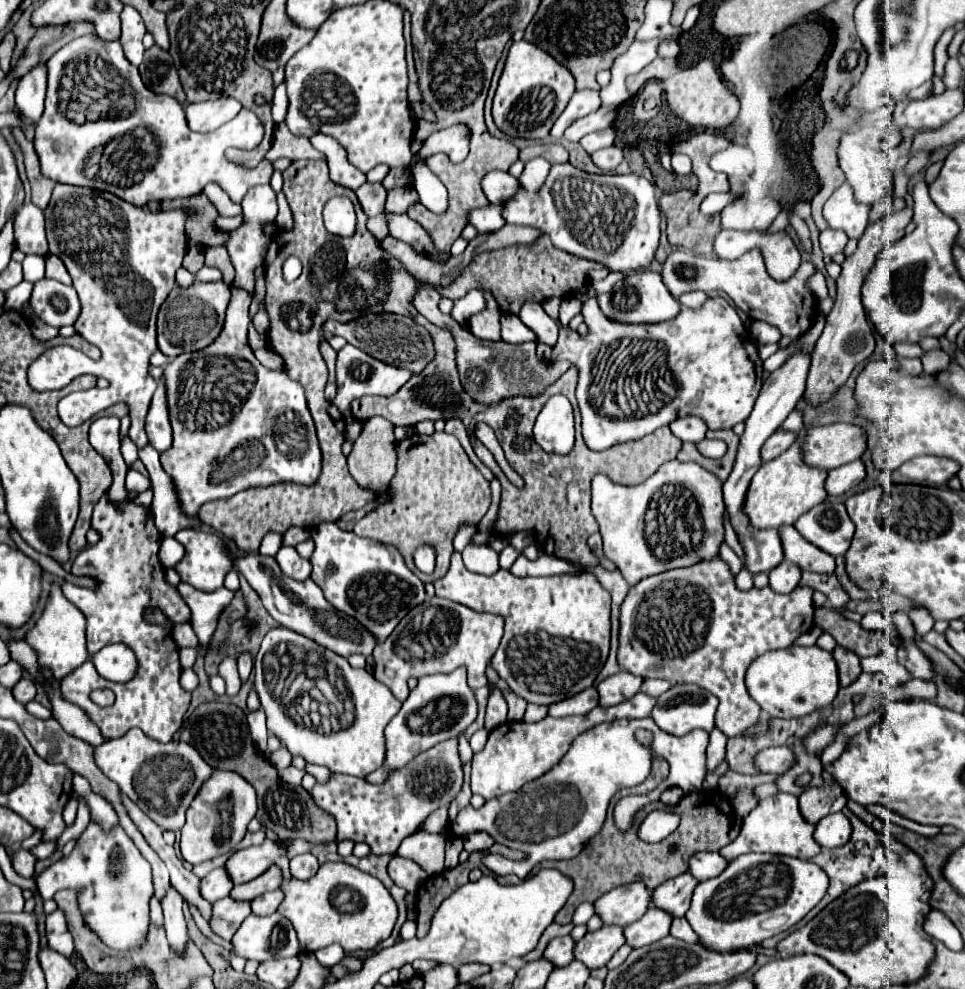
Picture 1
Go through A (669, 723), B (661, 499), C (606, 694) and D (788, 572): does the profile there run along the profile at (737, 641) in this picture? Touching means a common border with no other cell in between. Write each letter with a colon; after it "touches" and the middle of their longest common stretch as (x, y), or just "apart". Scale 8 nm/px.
A: touches (708, 692)
B: touches (673, 568)
C: touches (634, 674)
D: touches (782, 593)

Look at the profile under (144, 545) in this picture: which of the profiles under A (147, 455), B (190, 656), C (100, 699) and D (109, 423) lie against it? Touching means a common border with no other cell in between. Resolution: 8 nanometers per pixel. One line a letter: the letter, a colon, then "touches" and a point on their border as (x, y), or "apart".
A: touches (154, 522)
B: touches (179, 659)
C: touches (98, 704)
D: touches (114, 501)

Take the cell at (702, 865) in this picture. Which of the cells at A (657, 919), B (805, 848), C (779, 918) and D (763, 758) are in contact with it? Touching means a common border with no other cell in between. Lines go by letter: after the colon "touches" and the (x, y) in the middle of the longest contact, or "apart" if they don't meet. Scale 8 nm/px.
A: apart
B: touches (724, 856)
C: touches (716, 876)
D: apart

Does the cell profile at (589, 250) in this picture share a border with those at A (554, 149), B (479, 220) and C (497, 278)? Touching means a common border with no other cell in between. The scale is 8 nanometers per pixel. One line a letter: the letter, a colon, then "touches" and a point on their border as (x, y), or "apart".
A: touches (560, 163)
B: touches (502, 215)
C: touches (573, 254)

